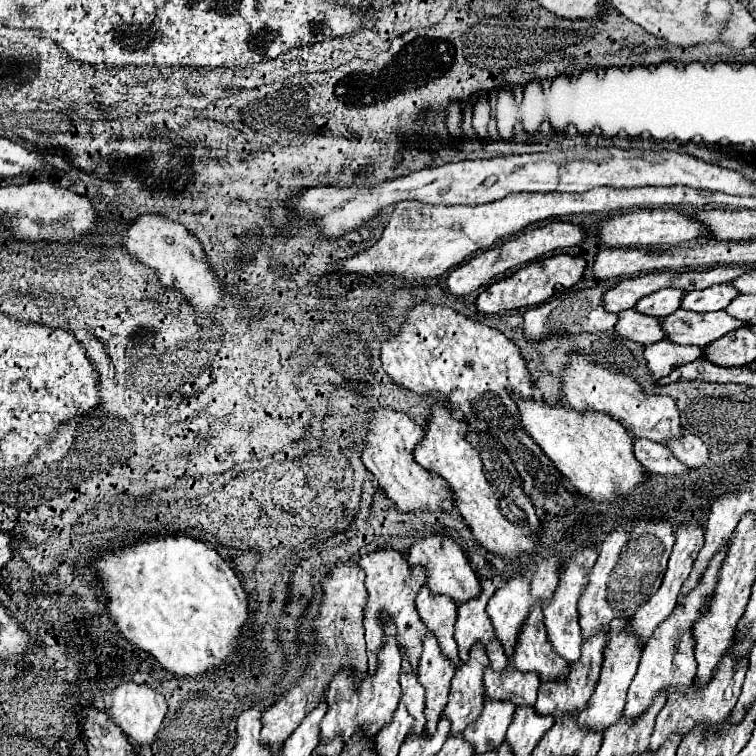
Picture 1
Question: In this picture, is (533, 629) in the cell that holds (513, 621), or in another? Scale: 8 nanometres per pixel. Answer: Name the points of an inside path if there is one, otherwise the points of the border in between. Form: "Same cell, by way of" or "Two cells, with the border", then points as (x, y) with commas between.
Two cells, with the border (512, 664), (512, 654), (518, 645), (520, 630), (523, 628), (524, 622), (536, 604), (542, 606)

